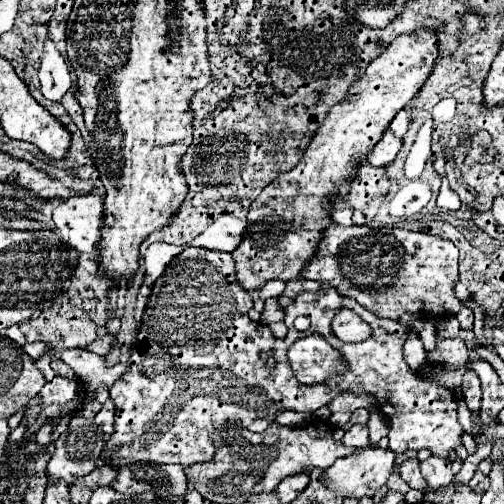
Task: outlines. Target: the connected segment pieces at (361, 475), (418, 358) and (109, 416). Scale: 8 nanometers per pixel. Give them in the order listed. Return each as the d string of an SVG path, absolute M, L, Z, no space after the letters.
M379 446L357 448L351 456L339 458L325 470L325 484L343 496L373 496L391 476L395 452Z
M411 334L411 338L405 342L405 358L413 370L419 370L425 364L425 348L417 334Z
M109 398L105 404L103 404L103 408L99 410L99 414L95 416L95 424L105 432L105 434L113 434L113 422L115 422L115 404L113 404L113 400Z

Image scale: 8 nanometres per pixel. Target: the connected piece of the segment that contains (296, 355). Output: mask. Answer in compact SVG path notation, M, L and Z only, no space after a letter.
M319 334L297 340L289 348L289 362L301 384L319 384L345 368L339 352Z

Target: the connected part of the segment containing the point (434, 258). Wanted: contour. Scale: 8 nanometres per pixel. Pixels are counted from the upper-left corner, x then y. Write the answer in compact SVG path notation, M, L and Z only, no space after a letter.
M331 224L323 230L315 256L305 264L301 276L329 282L341 296L355 298L381 318L399 318L405 312L429 312L445 318L455 316L463 306L453 294L453 286L459 280L457 260L459 250L455 244L439 236L399 228L345 228Z

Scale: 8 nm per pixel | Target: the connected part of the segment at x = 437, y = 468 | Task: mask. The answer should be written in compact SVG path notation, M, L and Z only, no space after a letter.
M431 456L425 462L421 462L421 474L431 488L443 488L451 484L453 480L451 462L453 462L451 458L439 458L439 456Z

